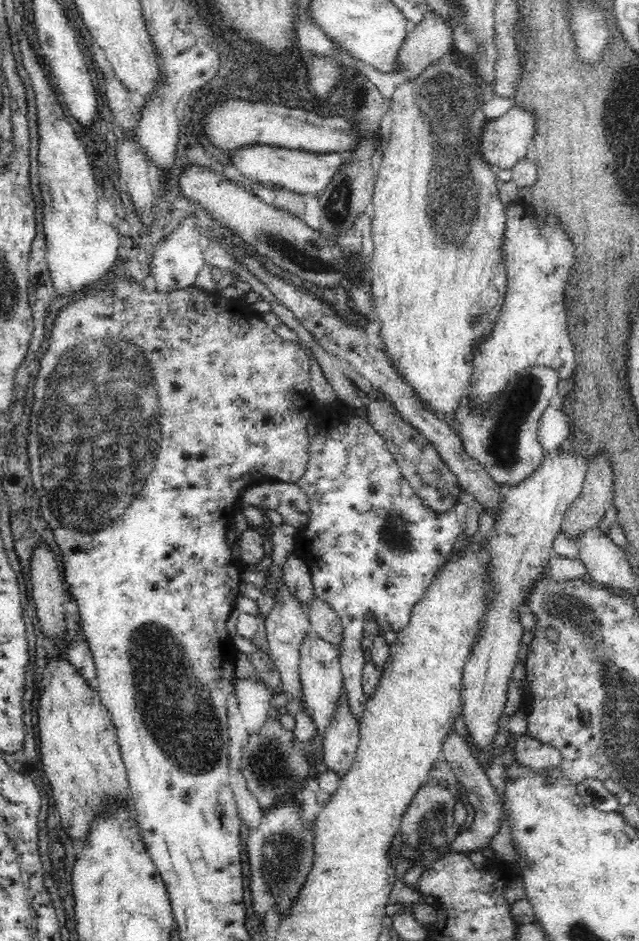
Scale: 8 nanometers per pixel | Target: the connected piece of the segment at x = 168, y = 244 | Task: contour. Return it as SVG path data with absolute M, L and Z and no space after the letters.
M194 217L185 218L168 236L164 245L158 250L150 263L150 272L154 274L157 291L171 291L194 287L198 272L202 270L205 237L200 235L198 221Z

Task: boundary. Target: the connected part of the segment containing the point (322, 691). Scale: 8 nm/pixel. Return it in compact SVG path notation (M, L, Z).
M312 629L301 640L299 673L302 681L302 702L299 704L308 711L310 719L315 722L317 731L320 732L328 728L343 690L343 674L339 658L339 650L335 643L324 641Z

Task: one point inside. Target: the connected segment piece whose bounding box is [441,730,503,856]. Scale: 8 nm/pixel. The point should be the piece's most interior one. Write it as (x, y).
(485, 800)

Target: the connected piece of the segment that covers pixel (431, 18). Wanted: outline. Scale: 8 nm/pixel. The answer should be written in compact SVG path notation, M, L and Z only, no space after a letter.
M426 10L421 21L408 30L407 40L399 50L404 80L415 79L429 64L435 63L454 45L454 27L450 19Z

